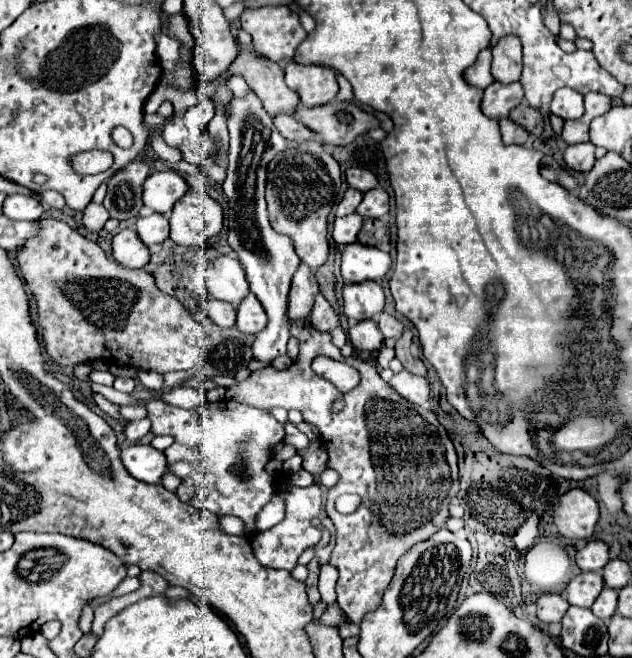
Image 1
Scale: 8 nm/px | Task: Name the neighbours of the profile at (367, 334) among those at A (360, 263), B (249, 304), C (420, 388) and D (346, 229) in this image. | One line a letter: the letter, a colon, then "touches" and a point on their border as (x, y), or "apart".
A: apart
B: apart
C: apart
D: apart

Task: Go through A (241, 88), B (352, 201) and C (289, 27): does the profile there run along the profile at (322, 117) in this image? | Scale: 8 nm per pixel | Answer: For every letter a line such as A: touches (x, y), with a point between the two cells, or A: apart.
A: apart
B: apart
C: apart

